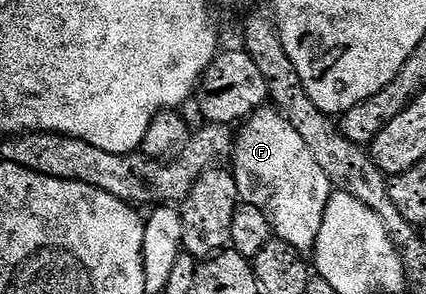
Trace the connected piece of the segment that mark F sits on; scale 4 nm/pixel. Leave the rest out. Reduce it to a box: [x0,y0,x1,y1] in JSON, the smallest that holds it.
[236,110,335,253]

